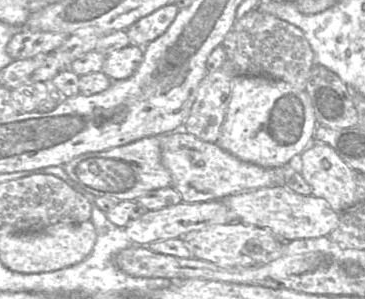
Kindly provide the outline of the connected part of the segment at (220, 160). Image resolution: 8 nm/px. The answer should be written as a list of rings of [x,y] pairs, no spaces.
[[[183,129],[157,136],[160,137],[162,163],[171,175],[172,187],[186,203],[219,200],[262,187],[284,186],[293,173],[300,172],[300,156],[294,156],[286,165],[265,168],[242,161],[217,143],[203,141]]]

